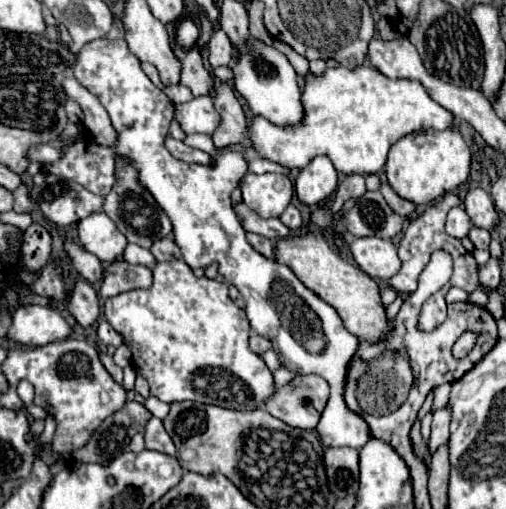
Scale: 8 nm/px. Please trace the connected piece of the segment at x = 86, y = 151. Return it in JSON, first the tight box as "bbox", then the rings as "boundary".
{"bbox":[43,39,371,449],"boundary":[[[97,39],[83,45],[73,71],[77,81],[95,93],[107,109],[117,131],[117,141],[107,149],[91,141],[79,123],[69,121],[63,133],[55,139],[61,157],[55,163],[47,163],[43,167],[45,173],[71,179],[87,187],[91,193],[105,197],[117,181],[115,157],[129,159],[131,167],[137,169],[139,183],[155,197],[157,205],[171,219],[175,243],[181,249],[183,261],[191,269],[207,269],[217,263],[219,275],[223,275],[225,281],[235,285],[243,295],[251,329],[267,337],[283,355],[285,361],[281,361],[281,365],[295,375],[321,375],[329,383],[329,403],[317,423],[321,443],[325,447],[361,449],[371,439],[371,433],[367,423],[361,417],[355,417],[343,401],[347,365],[357,351],[359,339],[343,327],[337,311],[309,291],[287,265],[279,265],[275,259],[255,253],[245,239],[245,229],[231,207],[231,193],[247,173],[243,155],[227,151],[215,157],[211,167],[189,165],[175,159],[164,145],[173,119],[173,101],[143,73],[139,59],[129,51],[125,39]]]}

